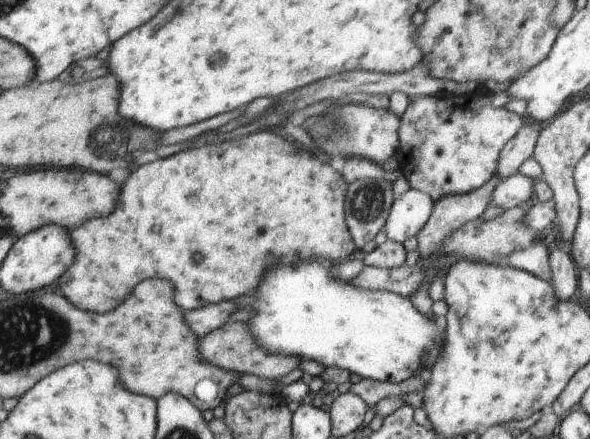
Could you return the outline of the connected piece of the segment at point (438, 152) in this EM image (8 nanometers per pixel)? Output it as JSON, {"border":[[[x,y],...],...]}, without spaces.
{"border":[[[507,90],[483,94],[449,95],[440,93],[431,96],[411,97],[404,114],[400,118],[398,130],[399,146],[394,165],[399,167],[410,188],[429,194],[434,202],[449,194],[469,194],[481,188],[497,172],[497,163],[505,144],[519,132],[525,117],[505,108],[505,104],[515,100]]]}

